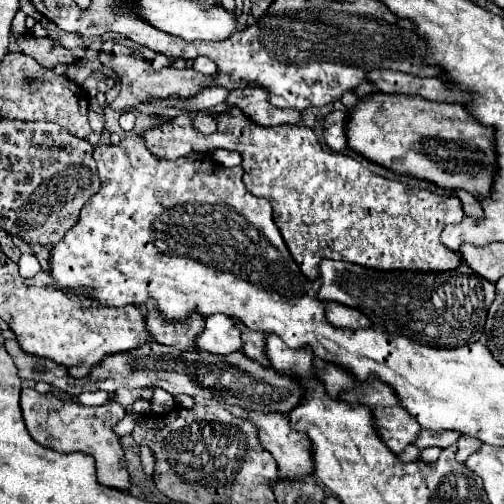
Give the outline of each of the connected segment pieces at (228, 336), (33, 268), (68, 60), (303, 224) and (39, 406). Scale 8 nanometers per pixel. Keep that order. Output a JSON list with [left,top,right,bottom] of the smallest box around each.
[[196,315,244,355],[18,253,41,279],[18,35,78,69],[140,109,464,279],[20,389,130,491]]

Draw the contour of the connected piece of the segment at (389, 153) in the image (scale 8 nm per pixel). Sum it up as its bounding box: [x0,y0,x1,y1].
[348,91,496,197]

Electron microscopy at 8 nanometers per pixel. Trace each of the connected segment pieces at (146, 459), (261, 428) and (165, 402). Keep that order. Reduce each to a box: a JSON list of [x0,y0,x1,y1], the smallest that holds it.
[[140,447,154,477],[248,411,314,479],[150,389,174,413]]

